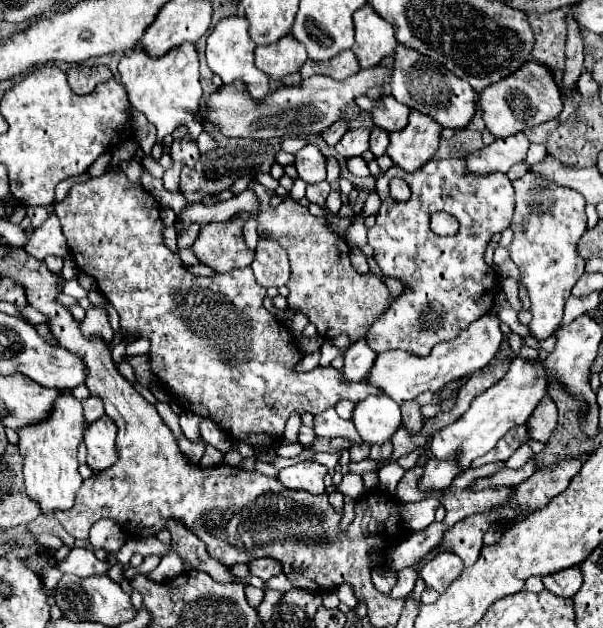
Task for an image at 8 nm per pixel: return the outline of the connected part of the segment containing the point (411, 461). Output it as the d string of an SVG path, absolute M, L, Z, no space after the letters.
M418 447L406 456L401 457L397 462L406 470L414 469L418 460L425 456L424 447Z

